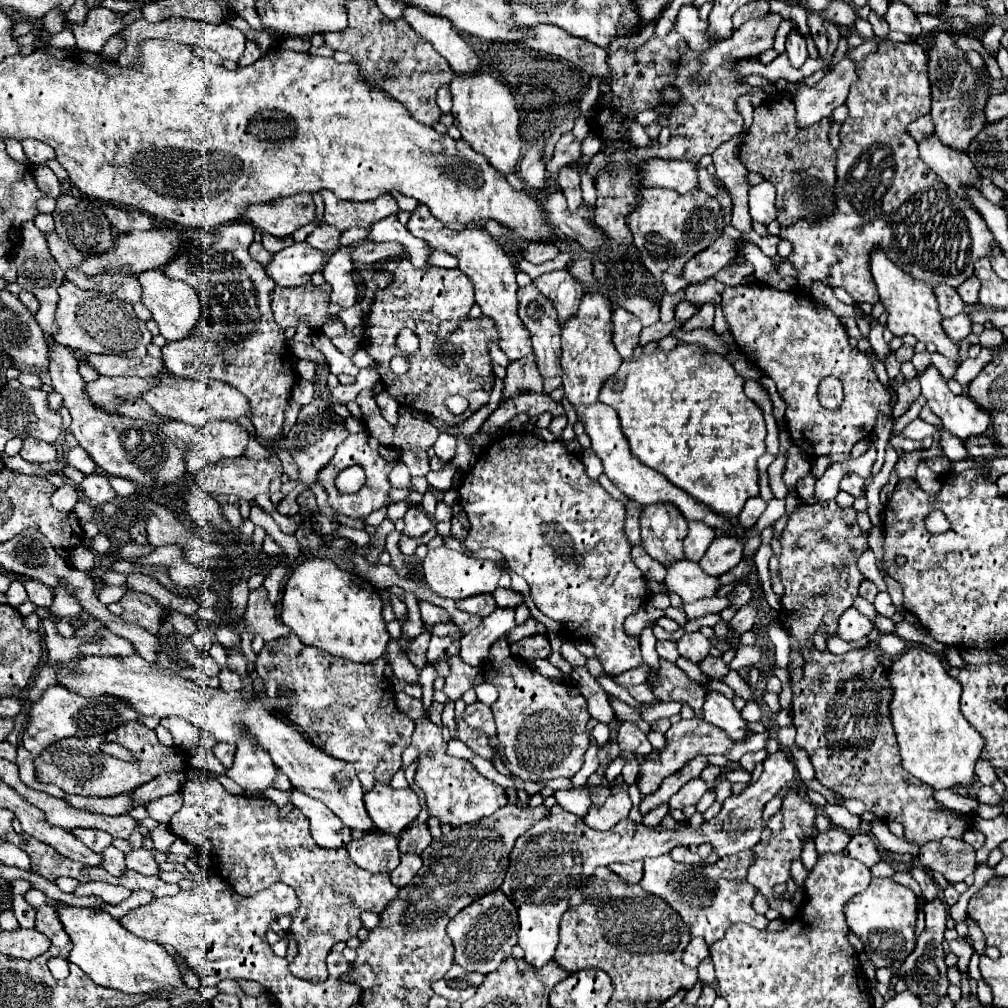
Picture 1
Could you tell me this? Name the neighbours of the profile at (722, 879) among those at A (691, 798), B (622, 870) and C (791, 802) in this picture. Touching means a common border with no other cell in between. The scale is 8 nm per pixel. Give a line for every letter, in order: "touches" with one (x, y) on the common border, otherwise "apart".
A: apart
B: touches (642, 872)
C: touches (747, 872)

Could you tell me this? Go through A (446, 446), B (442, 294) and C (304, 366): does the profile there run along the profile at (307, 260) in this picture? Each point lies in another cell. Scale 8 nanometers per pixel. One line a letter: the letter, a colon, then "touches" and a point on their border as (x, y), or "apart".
A: apart
B: apart
C: apart

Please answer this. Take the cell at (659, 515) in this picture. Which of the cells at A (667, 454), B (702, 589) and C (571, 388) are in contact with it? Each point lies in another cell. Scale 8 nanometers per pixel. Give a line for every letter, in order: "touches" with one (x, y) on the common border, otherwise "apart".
A: apart
B: touches (675, 562)
C: touches (673, 505)

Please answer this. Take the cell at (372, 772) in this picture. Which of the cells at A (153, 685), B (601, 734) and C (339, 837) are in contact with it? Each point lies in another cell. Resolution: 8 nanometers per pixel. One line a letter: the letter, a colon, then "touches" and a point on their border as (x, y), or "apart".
A: touches (327, 753)
B: apart
C: apart

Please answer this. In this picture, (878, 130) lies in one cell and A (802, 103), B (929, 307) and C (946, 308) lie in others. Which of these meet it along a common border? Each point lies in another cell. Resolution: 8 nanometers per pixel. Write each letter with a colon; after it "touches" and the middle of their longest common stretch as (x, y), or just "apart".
A: touches (852, 83)
B: touches (897, 267)
C: touches (946, 284)

